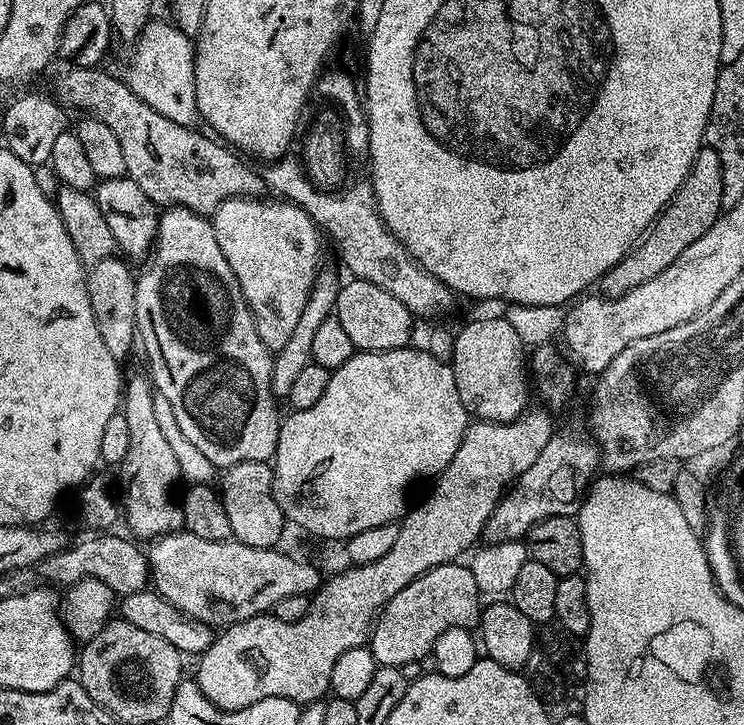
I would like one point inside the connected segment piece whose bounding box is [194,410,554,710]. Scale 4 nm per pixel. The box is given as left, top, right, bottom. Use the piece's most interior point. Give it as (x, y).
(262, 657)

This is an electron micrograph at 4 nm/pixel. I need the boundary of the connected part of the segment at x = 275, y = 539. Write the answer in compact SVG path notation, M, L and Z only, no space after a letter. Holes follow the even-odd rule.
M262 460L238 462L223 469L218 480L218 491L222 506L226 506L226 515L230 522L232 539L246 546L259 548L276 548L284 536L286 517L278 498L274 494L273 465ZM224 476L224 477L223 477Z

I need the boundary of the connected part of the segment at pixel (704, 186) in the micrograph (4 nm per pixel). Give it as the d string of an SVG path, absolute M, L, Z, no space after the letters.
M704 146L694 158L690 174L686 174L682 186L678 186L671 202L664 207L655 224L632 251L627 252L605 276L600 277L599 291L607 299L617 300L636 286L650 282L650 278L658 278L658 274L662 274L662 270L666 270L666 266L670 266L670 262L674 262L674 258L678 258L686 246L694 246L694 242L698 242L698 238L702 238L702 234L706 234L706 230L710 230L710 226L714 226L721 215L722 161L712 148Z

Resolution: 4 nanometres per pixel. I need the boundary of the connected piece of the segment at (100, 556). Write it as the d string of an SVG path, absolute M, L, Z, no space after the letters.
M112 534L89 535L92 536L89 540L80 540L73 548L65 547L40 561L38 571L44 579L41 581L52 586L67 586L82 578L98 578L106 582L106 586L110 586L110 590L120 598L145 591L150 584L148 557L145 549L139 543L129 539L127 535L124 535L125 537L108 535Z

